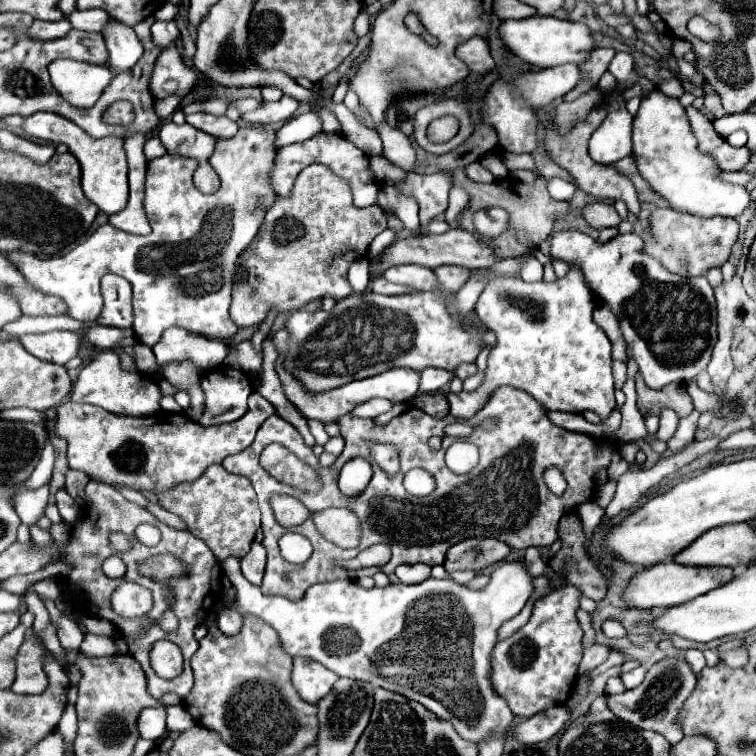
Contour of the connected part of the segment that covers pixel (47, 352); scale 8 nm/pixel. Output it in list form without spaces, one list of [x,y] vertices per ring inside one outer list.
[[[52,331],[52,333],[38,333],[38,335],[24,335],[20,343],[28,353],[42,361],[64,365],[72,357],[78,355],[82,345],[82,337],[70,331]]]

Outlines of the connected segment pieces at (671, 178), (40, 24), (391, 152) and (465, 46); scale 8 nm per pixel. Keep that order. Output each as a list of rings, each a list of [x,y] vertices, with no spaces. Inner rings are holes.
[[[652,91],[642,99],[632,121],[632,159],[638,173],[648,181],[672,209],[696,217],[738,217],[750,203],[750,193],[742,185],[720,179],[720,169],[708,153],[700,153],[688,117],[678,99]]]
[[[62,19],[62,21],[34,21],[28,29],[26,29],[26,35],[32,37],[32,39],[60,39],[62,35],[66,37],[66,33],[72,29],[70,21],[68,19]]]
[[[388,123],[380,125],[378,129],[378,135],[384,143],[384,157],[388,161],[392,161],[394,165],[402,167],[406,173],[410,173],[412,165],[414,165],[414,159],[416,159],[416,153],[408,141],[408,137],[404,133],[400,133],[398,129],[392,129]]]
[[[472,37],[456,47],[456,57],[462,59],[472,73],[488,73],[494,67],[488,43],[482,43],[482,37]]]

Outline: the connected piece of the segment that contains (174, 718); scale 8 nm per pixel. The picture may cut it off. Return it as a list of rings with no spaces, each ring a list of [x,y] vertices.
[[[172,705],[172,707],[166,709],[166,713],[168,713],[166,727],[168,727],[168,731],[172,731],[174,735],[176,735],[176,733],[182,733],[182,731],[186,731],[186,729],[190,729],[190,727],[196,725],[184,705]]]

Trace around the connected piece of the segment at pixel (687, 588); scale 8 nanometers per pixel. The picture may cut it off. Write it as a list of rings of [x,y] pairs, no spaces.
[[[664,561],[660,565],[652,565],[632,575],[628,585],[624,587],[622,599],[626,607],[632,609],[654,609],[654,607],[672,607],[686,601],[692,601],[698,595],[704,595],[732,579],[730,567],[684,567],[672,561]]]

